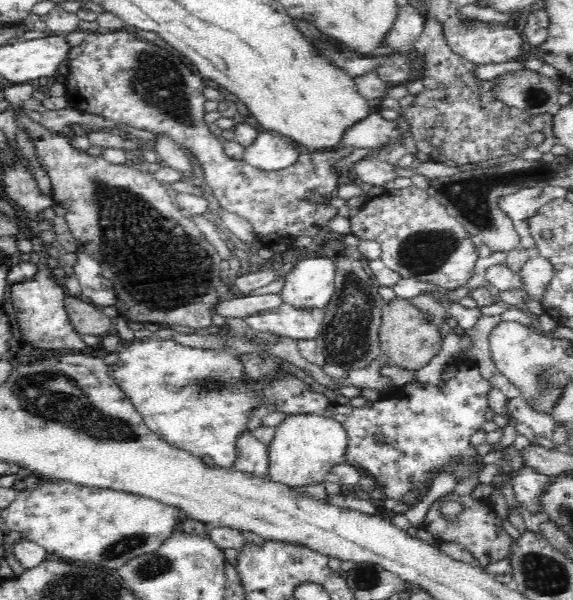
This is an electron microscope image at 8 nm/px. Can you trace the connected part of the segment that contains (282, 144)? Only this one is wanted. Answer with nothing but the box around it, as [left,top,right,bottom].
[243,132,301,171]

